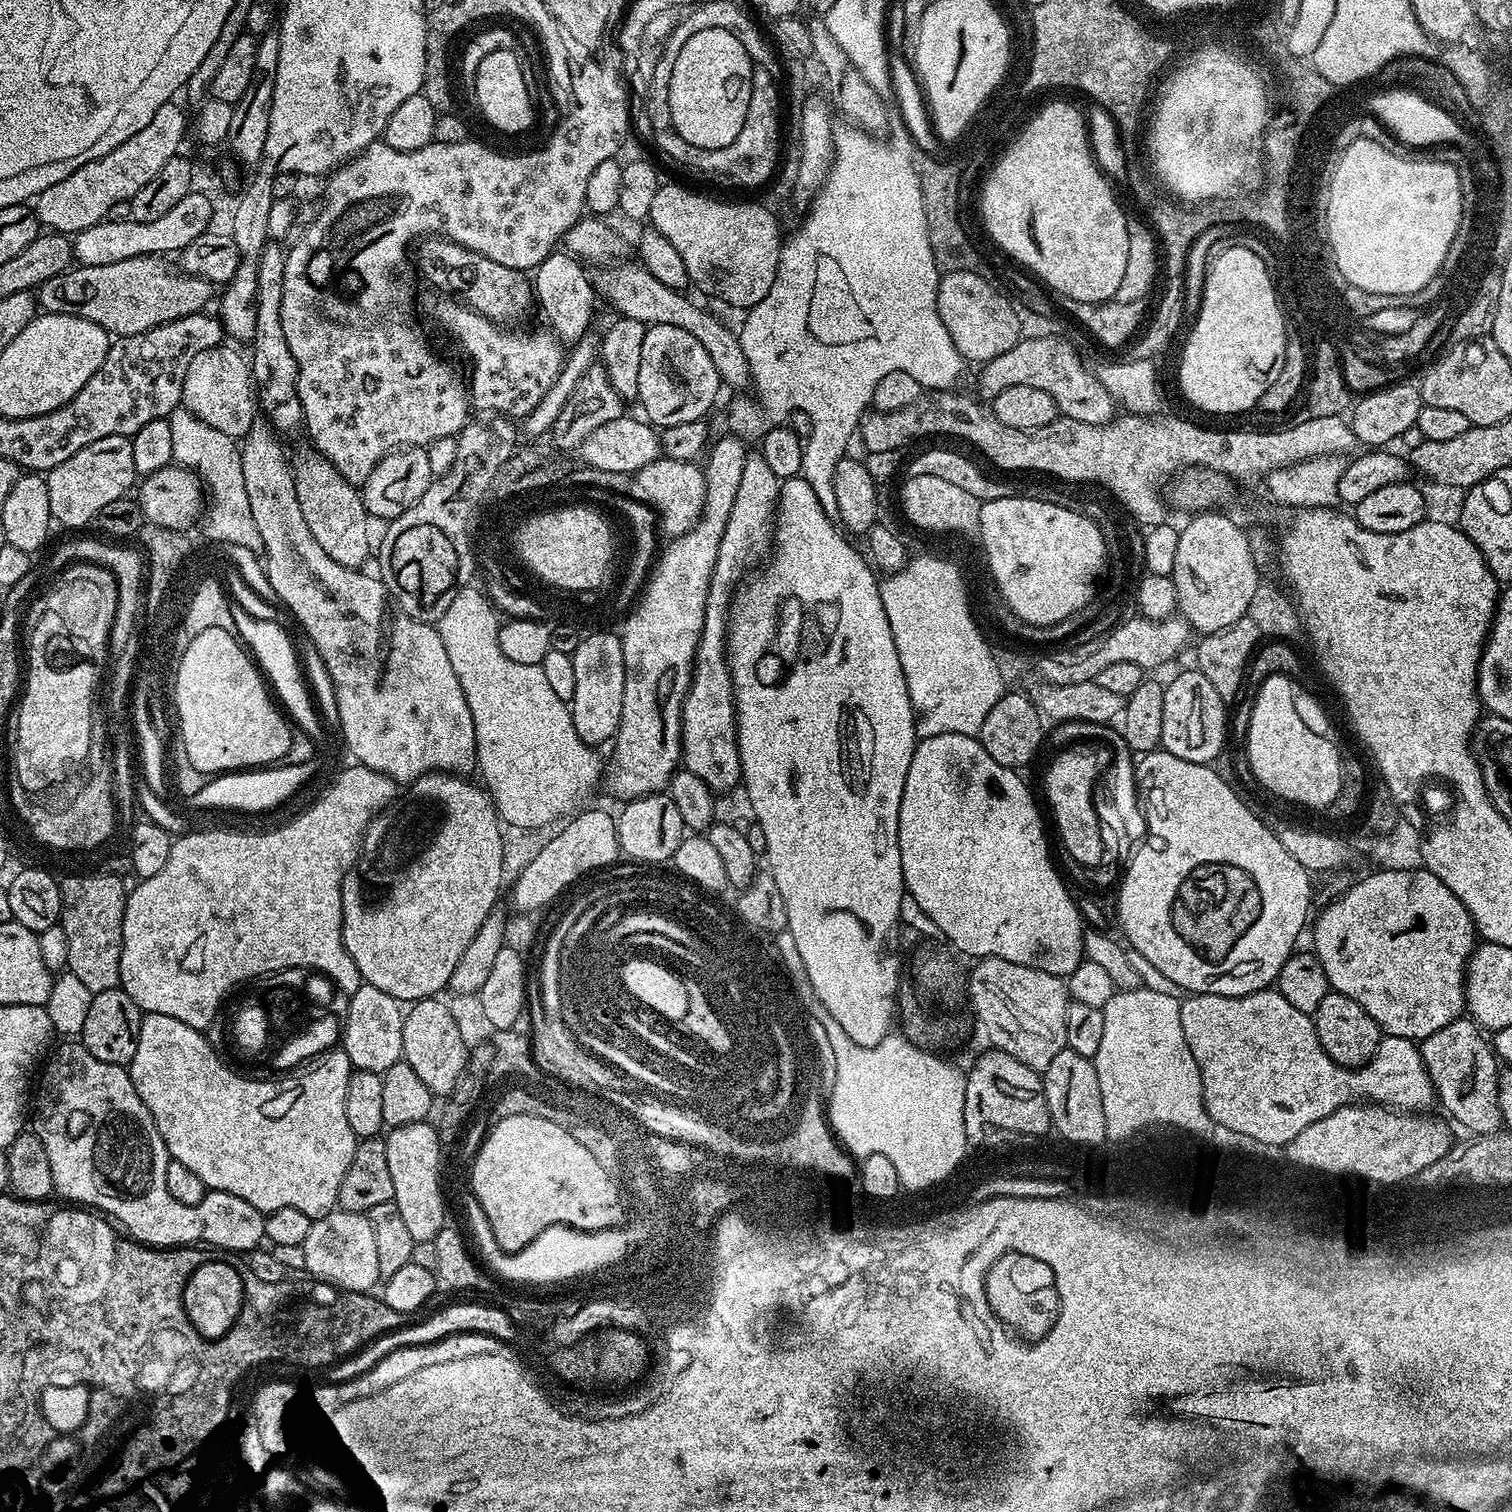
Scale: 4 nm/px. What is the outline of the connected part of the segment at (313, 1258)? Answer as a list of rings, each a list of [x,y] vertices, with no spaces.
[[[333,1210],[317,1217],[304,1239],[303,1248],[305,1271],[315,1279],[336,1285],[341,1291],[368,1292],[381,1279],[373,1226],[365,1213]]]

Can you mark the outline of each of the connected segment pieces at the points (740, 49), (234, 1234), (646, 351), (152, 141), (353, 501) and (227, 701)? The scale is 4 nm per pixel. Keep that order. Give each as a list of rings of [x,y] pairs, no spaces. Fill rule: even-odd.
[[[706,29],[699,30],[682,48],[682,52],[678,56],[678,60],[674,65],[674,72],[670,75],[670,82],[668,84],[668,99],[666,107],[669,110],[671,116],[672,125],[674,127],[678,126],[680,132],[687,134],[689,139],[698,141],[700,146],[706,146],[710,150],[718,150],[719,148],[724,148],[725,143],[730,137],[734,137],[738,131],[738,126],[744,120],[744,107],[746,102],[746,64],[750,61],[750,55],[746,52],[742,43],[738,42],[737,38],[734,38],[730,31],[720,30],[720,29]]]
[[[64,1042],[58,1048],[39,1073],[30,1128],[50,1158],[54,1192],[61,1201],[97,1208],[113,1216],[131,1239],[161,1249],[213,1244],[247,1254],[261,1247],[265,1213],[250,1202],[213,1191],[198,1206],[182,1206],[170,1198],[170,1190],[166,1190],[168,1151],[125,1065],[101,1062],[80,1042]]]
[[[653,324],[649,327],[646,338],[642,338],[642,370],[638,370],[638,404],[644,407],[643,415],[653,425],[667,426],[705,419],[716,400],[716,391],[719,388],[722,388],[722,381],[718,370],[714,368],[714,363],[702,342],[694,338],[693,334],[670,324]]]
[[[176,102],[161,106],[158,114],[154,114],[152,121],[143,130],[138,130],[134,138],[126,138],[126,142],[122,142],[122,146],[114,146],[110,154],[102,154],[102,158],[94,158],[78,166],[78,170],[74,170],[70,178],[62,178],[58,186],[42,190],[34,201],[37,220],[45,229],[61,234],[75,234],[103,221],[110,206],[132,200],[138,190],[150,182],[166,162],[170,162],[170,158],[178,155],[187,126],[189,129],[189,117],[188,120],[184,117]]]
[[[305,446],[296,452],[291,461],[294,490],[298,506],[302,506],[302,518],[314,534],[314,542],[330,554],[334,562],[347,568],[359,569],[368,560],[368,523],[370,517],[364,508],[361,489],[350,483],[316,448]]]
[[[204,630],[186,646],[177,670],[174,705],[174,716],[176,720],[180,719],[180,736],[184,739],[182,752],[191,754],[192,760],[200,764],[200,768],[221,768],[227,774],[233,770],[272,766],[283,761],[287,757],[284,755],[292,748],[289,721],[274,703],[260,668],[242,647],[241,641],[226,630]]]

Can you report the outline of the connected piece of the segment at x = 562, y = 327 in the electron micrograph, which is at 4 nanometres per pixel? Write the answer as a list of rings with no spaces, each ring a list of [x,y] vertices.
[[[557,250],[550,253],[545,260],[534,269],[534,296],[538,301],[538,308],[544,311],[547,327],[556,333],[556,337],[565,345],[571,346],[576,341],[581,340],[592,325],[592,311],[595,310],[596,304],[594,299],[593,281],[590,279],[589,273],[584,273],[585,265],[581,263],[576,256],[569,254],[564,250]]]

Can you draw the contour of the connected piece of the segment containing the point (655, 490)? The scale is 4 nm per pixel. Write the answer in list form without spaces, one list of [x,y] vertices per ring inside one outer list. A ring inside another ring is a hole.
[[[661,458],[642,466],[634,473],[635,480],[642,489],[641,500],[652,505],[658,517],[658,528],[665,537],[686,534],[700,520],[706,498],[704,470],[699,463],[690,460],[670,460]]]

